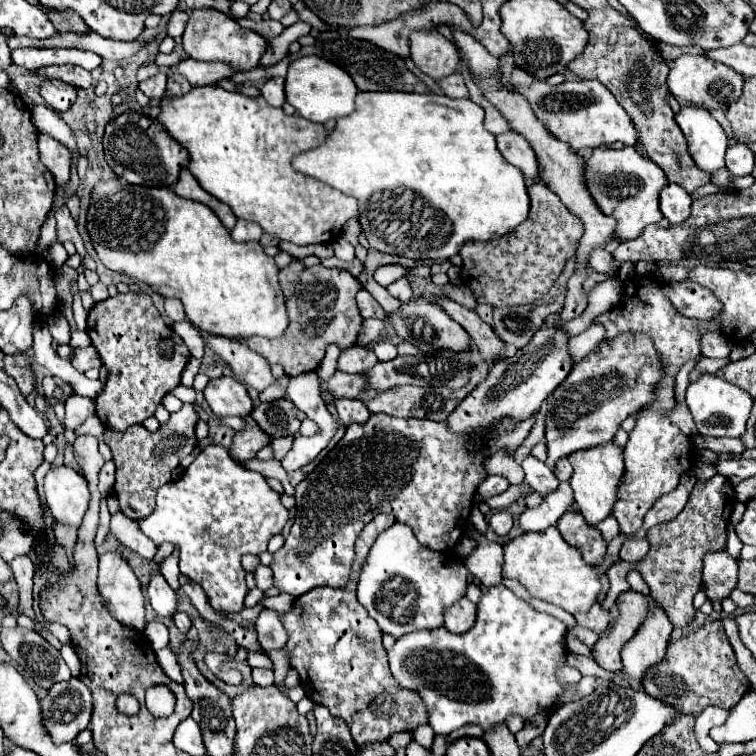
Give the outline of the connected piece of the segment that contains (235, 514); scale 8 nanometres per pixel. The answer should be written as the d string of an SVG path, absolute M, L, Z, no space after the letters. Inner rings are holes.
M221 445L205 447L197 459L183 471L179 481L171 481L157 491L155 511L139 521L141 531L153 539L157 545L171 541L179 547L179 569L191 581L199 583L207 595L209 605L223 617L239 613L245 609L245 597L249 593L245 585L245 569L241 567L241 557L245 553L261 555L267 551L267 543L273 535L281 533L289 515L281 503L281 495L275 493L263 475L249 471L237 461L231 461L229 453Z

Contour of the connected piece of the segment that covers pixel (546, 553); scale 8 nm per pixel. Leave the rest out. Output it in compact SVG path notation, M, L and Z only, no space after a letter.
M549 527L537 533L523 533L503 545L505 563L503 577L517 579L533 597L549 601L567 613L589 611L597 601L597 593L601 589L599 575L605 573L605 567L589 567L577 549L571 549L557 531L557 527Z

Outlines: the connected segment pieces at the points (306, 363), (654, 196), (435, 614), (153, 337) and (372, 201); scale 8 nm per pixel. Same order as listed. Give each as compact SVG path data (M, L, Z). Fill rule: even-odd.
M293 259L291 265L279 271L279 285L285 295L289 327L277 339L247 339L249 347L261 353L269 363L281 363L285 373L293 377L315 371L325 357L327 345L335 343L339 349L347 349L357 343L363 317L359 315L355 293L361 289L361 283L351 273L341 269L325 269L323 265L305 267L299 259Z
M597 147L591 157L585 159L585 181L587 191L591 193L597 207L605 215L615 217L617 227L613 237L617 243L637 239L647 225L663 219L659 211L659 193L663 185L667 185L667 177L659 165L655 165L651 159L641 157L633 147L619 151Z
M393 523L379 533L369 555L363 561L357 581L357 599L379 623L381 631L401 637L417 629L435 629L443 625L443 613L467 591L467 569L461 559L429 551L419 545L411 527Z
M119 293L89 311L87 333L109 367L107 383L95 399L97 417L105 427L125 431L151 417L161 399L181 383L181 371L189 361L189 349L183 339L165 325L147 293Z
M359 91L355 97L355 111L347 117L337 119L337 125L333 131L329 131L327 141L315 149L309 149L305 153L299 153L291 161L293 169L315 177L341 193L353 195L359 203L359 225L361 233L367 237L369 245L377 251L389 253L389 255L399 255L399 257L409 257L409 259L449 259L455 253L459 253L461 245L467 241L491 241L497 239L505 233L511 233L519 223L527 219L529 213L529 195L525 187L523 173L519 173L511 163L503 161L503 155L499 153L495 145L495 137L483 127L483 109L475 105L471 99L449 99L449 97L437 97L435 93L425 93L425 95L415 95L415 93L399 93L399 91L379 91L379 93L365 93ZM391 217L395 223L399 223L399 229L391 229Z

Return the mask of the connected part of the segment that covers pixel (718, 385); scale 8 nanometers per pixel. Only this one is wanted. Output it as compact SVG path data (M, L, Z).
M703 375L699 381L689 383L687 395L685 395L687 407L693 413L693 421L699 429L701 435L711 435L711 437L741 437L753 399L749 393L743 393L743 389L731 385L729 381L721 381L715 375Z

